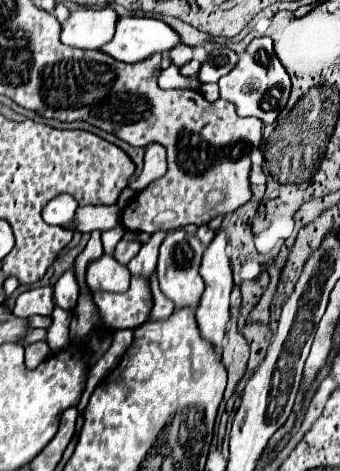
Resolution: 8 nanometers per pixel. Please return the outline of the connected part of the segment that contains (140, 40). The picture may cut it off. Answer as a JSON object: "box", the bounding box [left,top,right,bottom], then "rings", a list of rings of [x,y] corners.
{"box":[102,16,180,64],"rings":[[[126,16],[120,18],[112,42],[104,44],[102,50],[112,54],[112,58],[134,64],[154,56],[156,52],[168,52],[178,44],[180,34],[162,20]]]}

